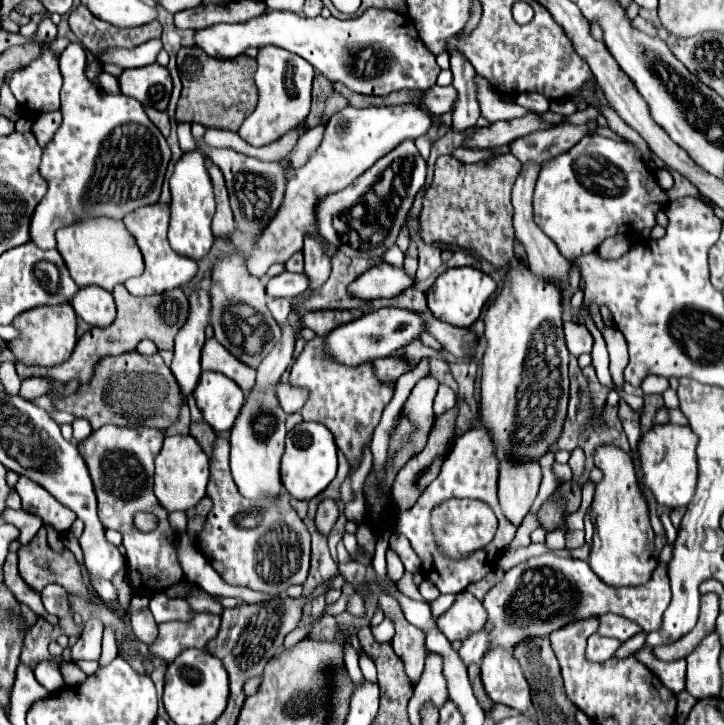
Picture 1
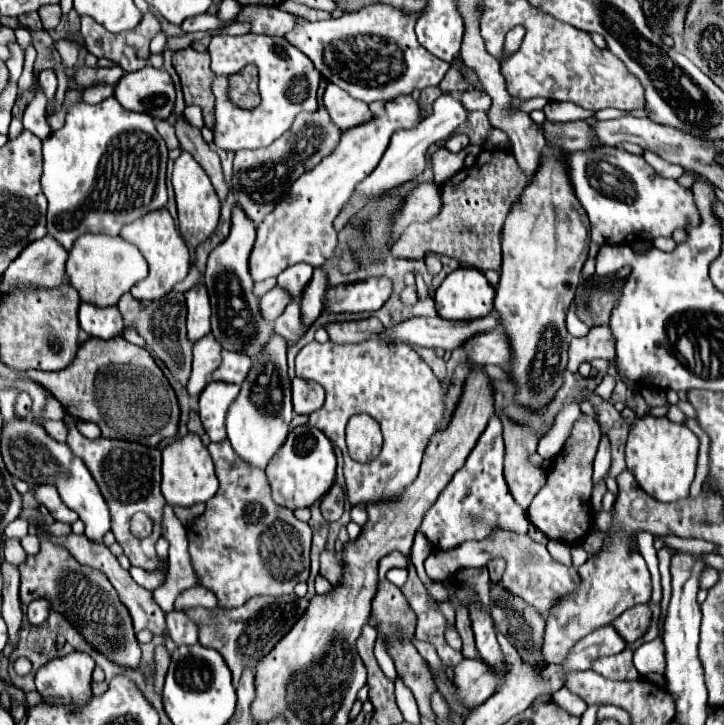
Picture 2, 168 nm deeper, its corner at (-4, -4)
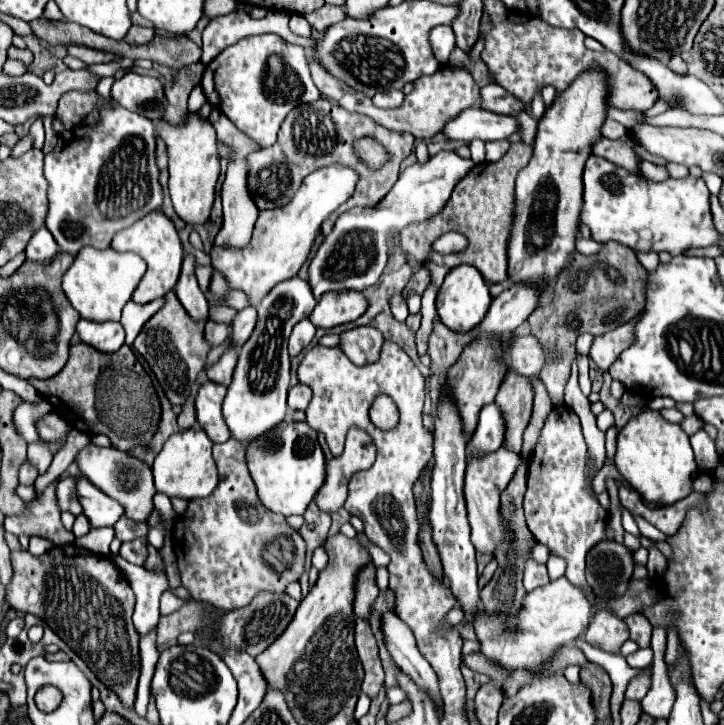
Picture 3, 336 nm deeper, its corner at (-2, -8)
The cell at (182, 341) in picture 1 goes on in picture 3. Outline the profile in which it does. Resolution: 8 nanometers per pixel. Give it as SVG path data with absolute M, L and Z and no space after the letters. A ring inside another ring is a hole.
M185 256L181 276L179 276L179 282L175 286L175 294L177 294L179 302L183 304L183 308L187 310L187 314L195 322L201 322L201 320L205 322L205 320L209 320L209 302L207 302L205 294L201 292L193 270L195 270L195 258Z

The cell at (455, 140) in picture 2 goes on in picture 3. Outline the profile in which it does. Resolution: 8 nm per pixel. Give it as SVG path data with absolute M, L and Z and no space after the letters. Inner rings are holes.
M443 150L427 164L409 166L389 194L375 208L355 208L343 212L335 228L329 236L325 236L319 246L315 258L309 266L309 284L319 300L325 292L341 292L341 290L357 290L363 292L367 286L377 284L383 274L389 258L387 240L389 236L397 236L409 224L419 224L437 216L447 204L455 184L473 168L473 160L465 160L457 156L453 150Z

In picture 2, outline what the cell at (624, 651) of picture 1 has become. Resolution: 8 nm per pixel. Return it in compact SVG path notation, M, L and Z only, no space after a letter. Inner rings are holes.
M625 648L617 656L609 656L609 658L605 656L593 662L593 670L609 680L637 680L639 672L633 668L631 660L633 660L633 652Z

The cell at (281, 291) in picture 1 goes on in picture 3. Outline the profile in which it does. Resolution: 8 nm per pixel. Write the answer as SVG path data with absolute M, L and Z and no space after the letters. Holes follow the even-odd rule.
M253 306L237 312L237 316L231 322L231 336L235 336L235 344L243 346L253 334L255 324L257 324L257 310Z

